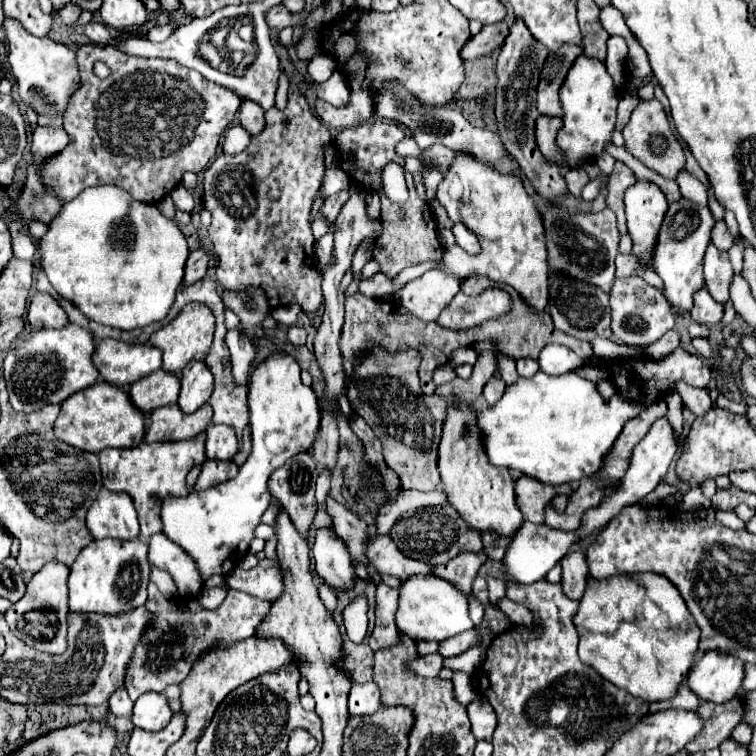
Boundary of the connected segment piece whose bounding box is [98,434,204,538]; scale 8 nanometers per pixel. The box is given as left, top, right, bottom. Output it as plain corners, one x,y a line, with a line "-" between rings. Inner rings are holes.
204,434
192,440
180,442
154,442
154,444
138,444
128,450
120,448
104,448
98,454
100,458
100,472
102,472
102,486
113,492
124,492
132,498
138,522
140,522
140,536
150,538
156,532
162,532
160,524
160,504
168,496
186,496
186,474
192,466
204,462

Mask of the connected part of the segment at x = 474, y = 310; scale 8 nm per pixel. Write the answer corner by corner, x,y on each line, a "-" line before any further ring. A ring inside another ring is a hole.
498,288
486,290
482,296
466,296
458,292
448,308
438,316
438,324
450,330
468,330
480,326
488,318
504,316
504,312
512,310
510,294

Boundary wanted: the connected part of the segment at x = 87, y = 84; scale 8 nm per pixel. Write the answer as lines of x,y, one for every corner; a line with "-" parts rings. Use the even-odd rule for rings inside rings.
84,44
84,46
78,46
76,50
76,56
78,56
78,68
80,68
80,76
82,76
82,84
80,88
76,90
76,94
72,96
72,102
70,102
70,108
64,116
64,126
66,126
66,132
70,136
70,144
60,152
56,154
52,160
48,160
44,164
44,170
42,170
42,182
46,188
50,188
62,202
70,202
74,196
78,196
82,190
90,188
90,186
100,186
100,184
114,184
114,186
120,186
124,188
132,198
140,200
140,202
146,202
146,204
156,204
160,202
164,196
168,196
180,182
182,182
182,174
184,172
202,172
210,160
216,158
216,150
218,150
218,140
220,140
220,134
230,126
230,122
234,120
242,100
230,92
228,88
220,88
208,80
204,80
196,70
190,70
190,68
184,68
180,66
176,60
166,60
166,58
136,58
136,56
126,56
122,54
120,50
116,50
114,46
98,46
98,44
-
96,60
102,60
110,66
112,70
112,76
100,80
94,76
92,72
92,66

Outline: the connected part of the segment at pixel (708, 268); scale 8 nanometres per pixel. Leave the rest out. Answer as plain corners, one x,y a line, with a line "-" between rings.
710,244
704,256
704,280
706,280
706,290
712,294
714,300
718,302
730,300
732,278
734,270
730,266
728,252
722,252
714,244

